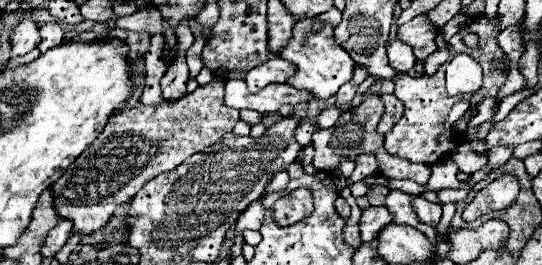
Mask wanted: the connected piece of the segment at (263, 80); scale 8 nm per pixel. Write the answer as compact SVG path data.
M271 57L267 63L251 69L245 81L247 81L249 91L257 93L271 83L285 83L293 73L295 73L295 65L291 65L289 61L281 57Z

